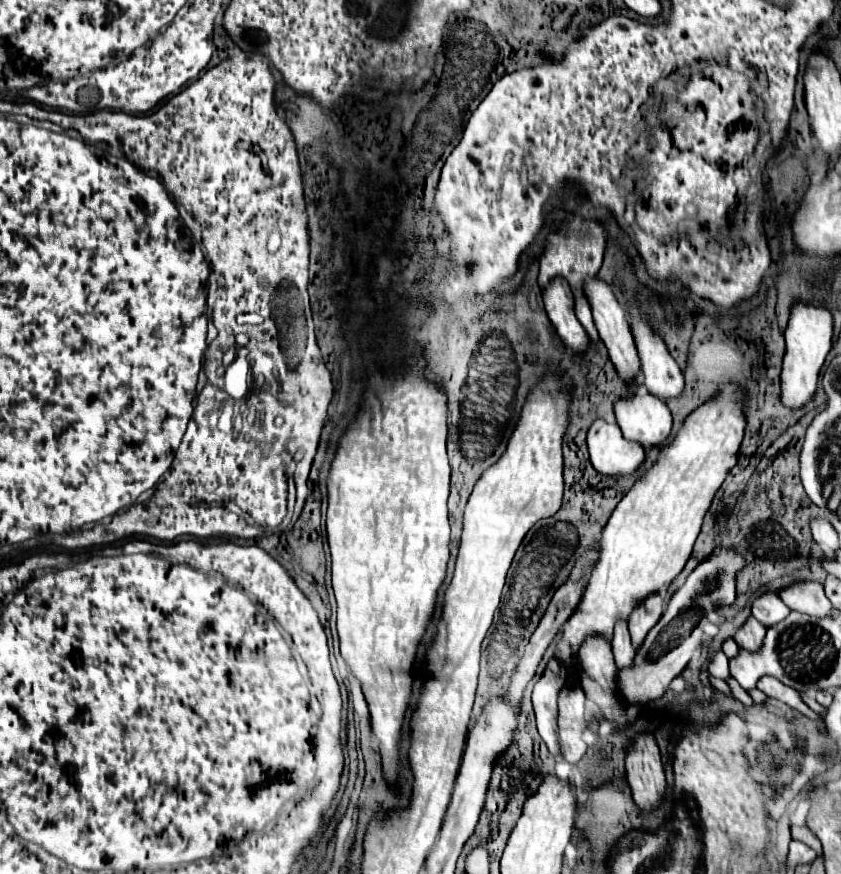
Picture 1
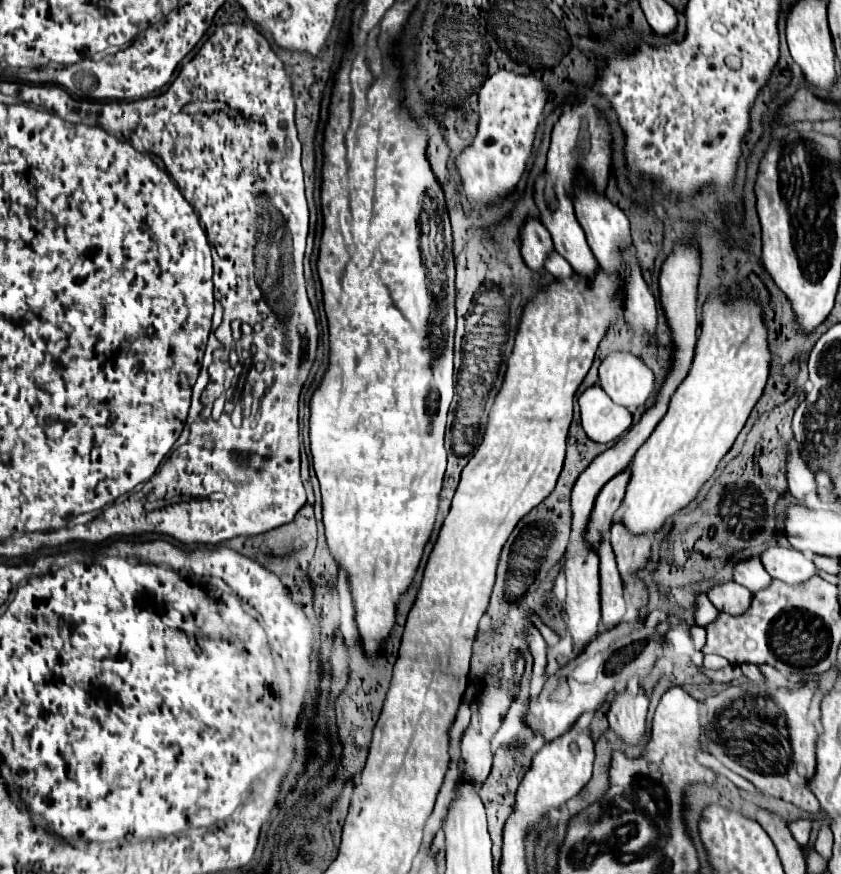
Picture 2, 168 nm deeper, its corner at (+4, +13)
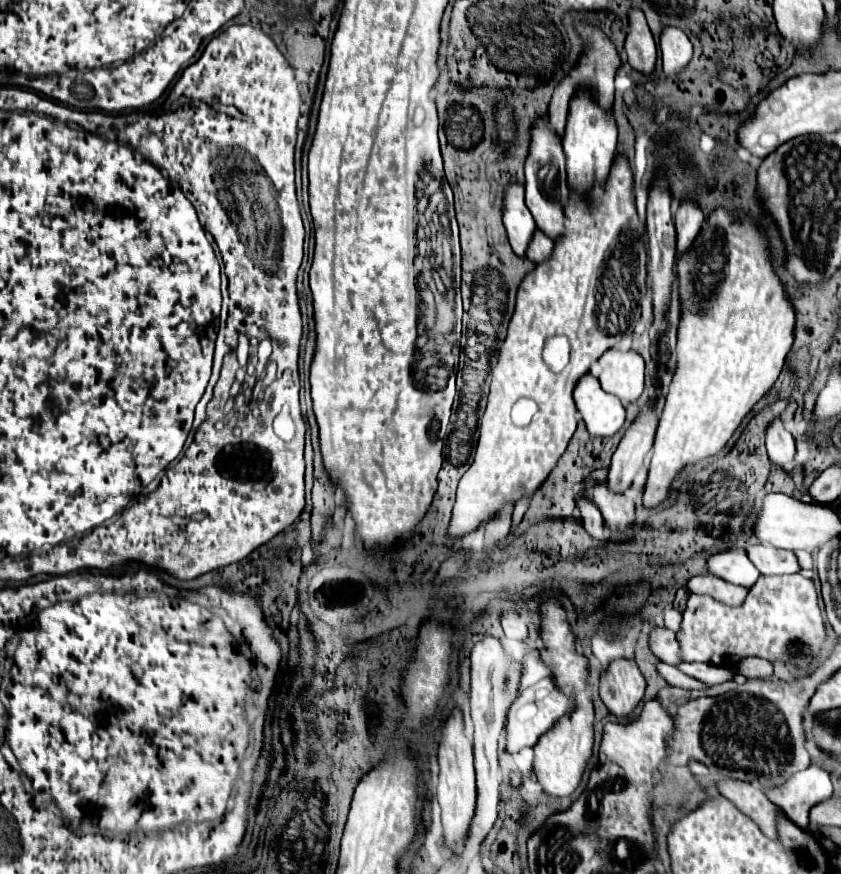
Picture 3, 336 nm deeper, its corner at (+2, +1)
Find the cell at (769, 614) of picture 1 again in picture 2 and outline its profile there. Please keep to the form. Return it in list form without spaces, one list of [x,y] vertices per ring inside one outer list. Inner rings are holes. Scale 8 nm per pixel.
[[[753,555],[749,559],[737,561],[735,567],[733,567],[733,579],[737,583],[745,585],[751,593],[757,593],[759,589],[767,587],[769,581],[771,581],[769,573],[765,571],[765,567],[761,565],[761,561],[759,561],[757,555]]]

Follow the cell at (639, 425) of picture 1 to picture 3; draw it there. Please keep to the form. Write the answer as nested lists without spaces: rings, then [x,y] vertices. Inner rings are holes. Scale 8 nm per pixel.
[[[609,349],[599,359],[601,387],[615,395],[623,407],[635,403],[645,389],[645,363],[635,351]]]

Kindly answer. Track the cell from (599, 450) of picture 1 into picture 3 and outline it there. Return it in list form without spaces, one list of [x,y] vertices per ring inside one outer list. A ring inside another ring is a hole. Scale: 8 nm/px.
[[[587,373],[575,387],[575,405],[581,413],[587,431],[593,437],[613,437],[625,425],[625,409],[621,401],[605,393],[599,381]]]

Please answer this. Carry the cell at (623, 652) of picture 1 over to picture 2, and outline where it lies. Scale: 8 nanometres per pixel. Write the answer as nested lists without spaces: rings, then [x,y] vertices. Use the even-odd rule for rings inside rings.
[[[609,537],[601,541],[599,555],[599,577],[601,577],[601,619],[605,629],[613,629],[621,623],[625,615],[625,599],[623,599],[623,583],[617,571],[615,555],[609,543]]]

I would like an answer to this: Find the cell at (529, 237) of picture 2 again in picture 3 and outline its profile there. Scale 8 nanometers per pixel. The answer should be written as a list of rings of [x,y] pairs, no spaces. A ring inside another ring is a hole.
[[[509,185],[505,191],[505,211],[503,211],[503,223],[509,235],[509,243],[515,251],[515,255],[525,257],[527,247],[537,231],[537,225],[523,201],[523,187],[521,185]]]

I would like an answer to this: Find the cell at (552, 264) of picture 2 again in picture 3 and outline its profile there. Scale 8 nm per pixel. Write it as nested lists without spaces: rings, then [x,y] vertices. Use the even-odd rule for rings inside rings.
[[[535,233],[535,241],[531,243],[531,249],[527,249],[527,257],[533,261],[533,263],[541,263],[547,259],[547,255],[553,253],[553,245],[551,241],[547,241],[543,237],[543,233]]]

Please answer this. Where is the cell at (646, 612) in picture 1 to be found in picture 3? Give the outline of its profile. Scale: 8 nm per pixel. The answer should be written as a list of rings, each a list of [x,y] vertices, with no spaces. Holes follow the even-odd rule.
[[[607,485],[593,489],[593,503],[601,511],[607,527],[619,537],[619,533],[631,533],[635,523],[635,505],[638,492],[634,485],[622,495],[609,493]]]

